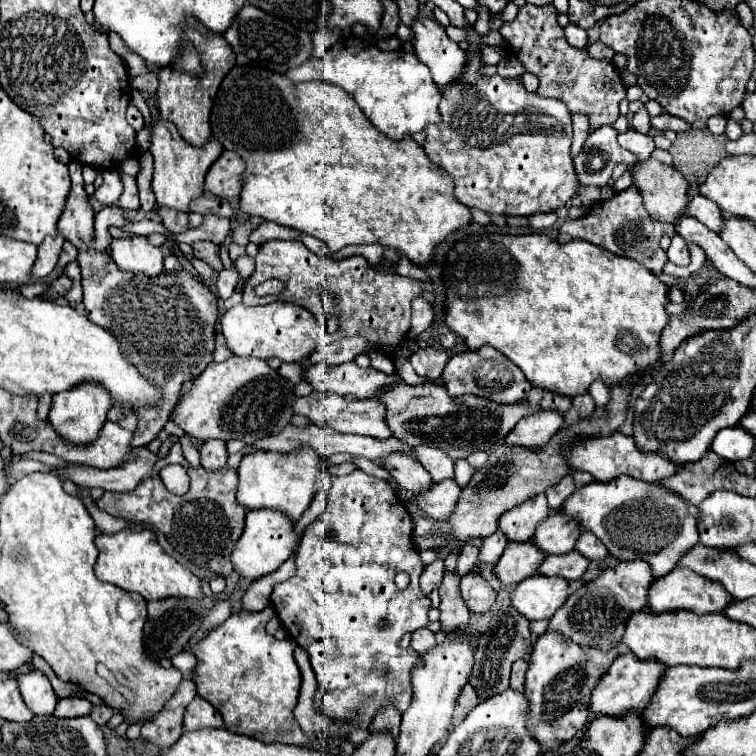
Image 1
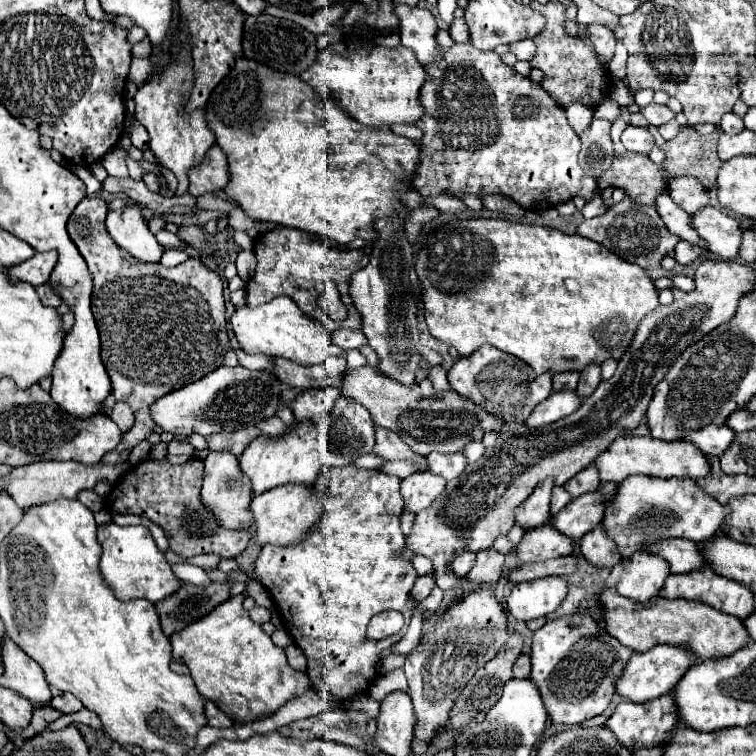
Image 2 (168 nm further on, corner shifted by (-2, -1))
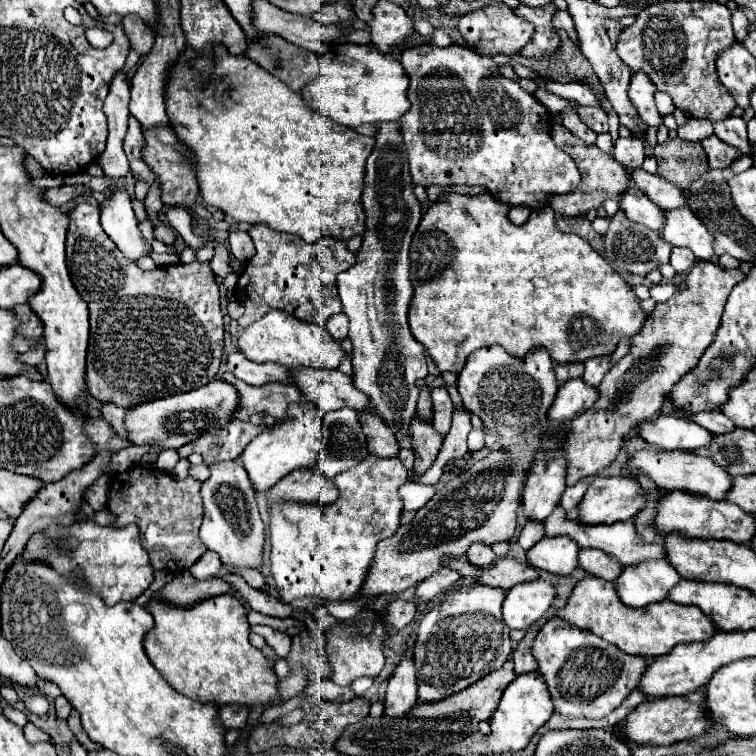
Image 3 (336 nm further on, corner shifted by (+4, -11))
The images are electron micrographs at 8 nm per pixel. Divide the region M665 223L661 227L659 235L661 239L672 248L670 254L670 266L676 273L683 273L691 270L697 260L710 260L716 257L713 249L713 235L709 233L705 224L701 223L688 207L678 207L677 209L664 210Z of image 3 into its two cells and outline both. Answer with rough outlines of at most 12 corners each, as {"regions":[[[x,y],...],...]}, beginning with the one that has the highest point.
{"regions":[[[688,207],[664,210],[659,235],[697,260],[716,257],[713,235]],[[672,247],[670,266],[676,273],[691,270],[697,259],[688,248]]]}

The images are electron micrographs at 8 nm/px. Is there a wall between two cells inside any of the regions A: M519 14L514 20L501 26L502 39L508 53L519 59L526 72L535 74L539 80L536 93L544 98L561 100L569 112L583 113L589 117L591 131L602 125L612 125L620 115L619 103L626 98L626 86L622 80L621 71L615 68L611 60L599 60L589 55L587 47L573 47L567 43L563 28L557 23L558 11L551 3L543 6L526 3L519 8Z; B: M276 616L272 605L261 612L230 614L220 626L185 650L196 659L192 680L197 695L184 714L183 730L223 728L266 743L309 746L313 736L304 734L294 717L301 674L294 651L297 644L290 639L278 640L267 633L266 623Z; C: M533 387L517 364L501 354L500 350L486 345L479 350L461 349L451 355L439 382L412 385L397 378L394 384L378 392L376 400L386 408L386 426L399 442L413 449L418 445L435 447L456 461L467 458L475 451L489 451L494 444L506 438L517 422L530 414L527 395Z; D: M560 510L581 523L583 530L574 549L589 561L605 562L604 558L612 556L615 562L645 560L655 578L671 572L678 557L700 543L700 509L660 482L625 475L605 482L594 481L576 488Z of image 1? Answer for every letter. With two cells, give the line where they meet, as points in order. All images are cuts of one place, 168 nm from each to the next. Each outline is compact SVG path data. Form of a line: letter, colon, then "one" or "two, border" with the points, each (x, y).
A: one
B: two, border (197, 695), (206, 699), (219, 712), (224, 726)
C: two, border (439, 382), (453, 396), (473, 394), (501, 404), (526, 401)
D: two, border (583, 530), (588, 529), (600, 541), (609, 557)

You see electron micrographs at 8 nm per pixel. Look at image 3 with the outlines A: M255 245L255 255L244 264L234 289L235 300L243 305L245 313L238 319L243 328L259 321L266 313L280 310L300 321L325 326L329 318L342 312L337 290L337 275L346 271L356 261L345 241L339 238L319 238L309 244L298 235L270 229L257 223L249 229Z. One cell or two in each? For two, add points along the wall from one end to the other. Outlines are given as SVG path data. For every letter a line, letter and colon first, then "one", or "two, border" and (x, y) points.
A: one

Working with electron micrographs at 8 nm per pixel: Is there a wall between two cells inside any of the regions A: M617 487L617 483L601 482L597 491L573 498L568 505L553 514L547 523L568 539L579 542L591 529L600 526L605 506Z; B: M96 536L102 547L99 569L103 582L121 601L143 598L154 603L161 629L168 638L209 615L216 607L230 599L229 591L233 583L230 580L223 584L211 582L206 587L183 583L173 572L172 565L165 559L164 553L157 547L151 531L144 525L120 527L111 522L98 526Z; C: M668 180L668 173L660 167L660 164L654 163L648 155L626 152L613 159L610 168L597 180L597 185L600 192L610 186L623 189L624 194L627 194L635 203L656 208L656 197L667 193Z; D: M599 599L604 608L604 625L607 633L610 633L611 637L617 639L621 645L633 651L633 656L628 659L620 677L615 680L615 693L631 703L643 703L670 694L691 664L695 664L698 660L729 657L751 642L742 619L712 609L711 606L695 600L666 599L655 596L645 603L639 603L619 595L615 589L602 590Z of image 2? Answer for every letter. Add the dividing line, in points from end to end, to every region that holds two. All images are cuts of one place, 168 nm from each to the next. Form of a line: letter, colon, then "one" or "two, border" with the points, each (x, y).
A: one
B: two, border (184, 584), (168, 596), (154, 603)
C: one
D: two, border (633, 652), (644, 652), (655, 644), (666, 643), (686, 648), (698, 659)

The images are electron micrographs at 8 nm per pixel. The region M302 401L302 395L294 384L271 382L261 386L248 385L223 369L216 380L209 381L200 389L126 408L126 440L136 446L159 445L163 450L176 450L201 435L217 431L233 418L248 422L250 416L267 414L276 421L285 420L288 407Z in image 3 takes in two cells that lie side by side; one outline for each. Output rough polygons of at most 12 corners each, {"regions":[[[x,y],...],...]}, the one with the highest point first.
{"regions":[[[226,369],[219,377],[239,395],[234,418],[256,414],[285,420],[288,407],[303,401],[294,384],[261,386],[237,380]],[[218,377],[126,408],[126,440],[176,450],[227,425],[239,395]]]}

